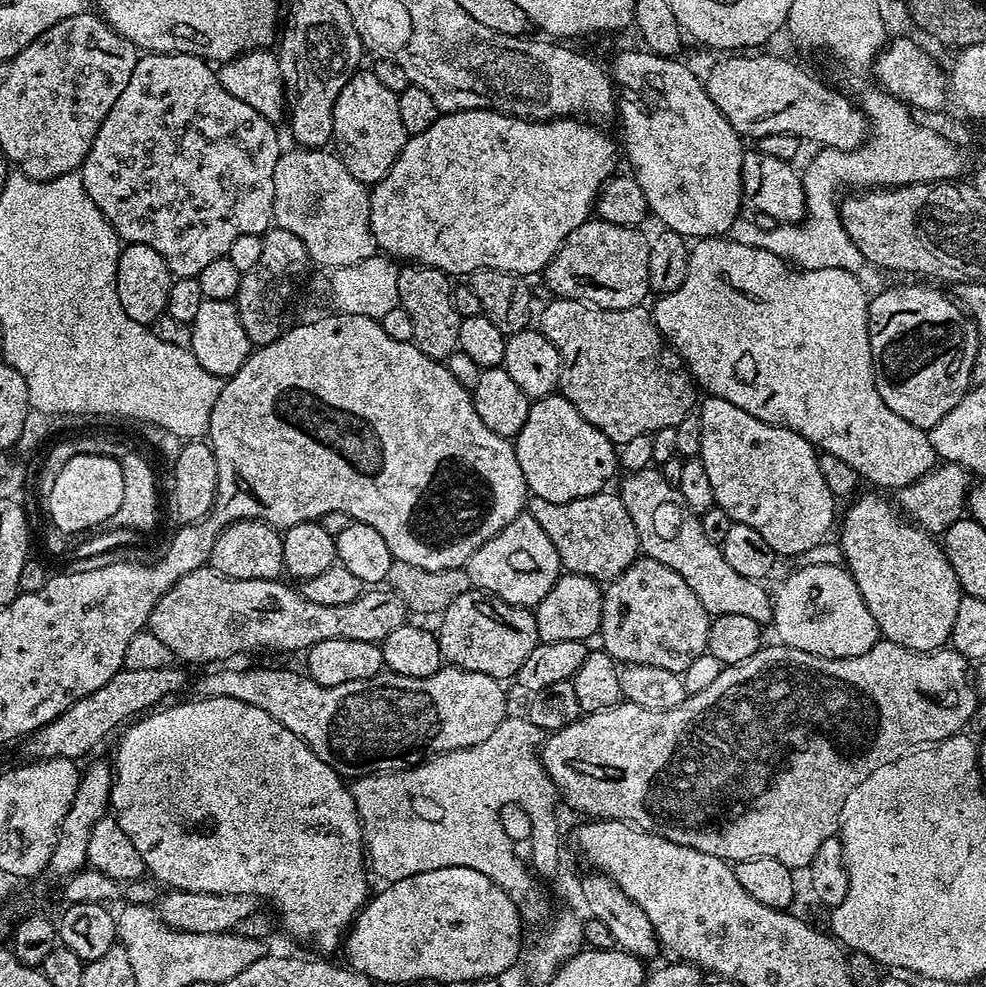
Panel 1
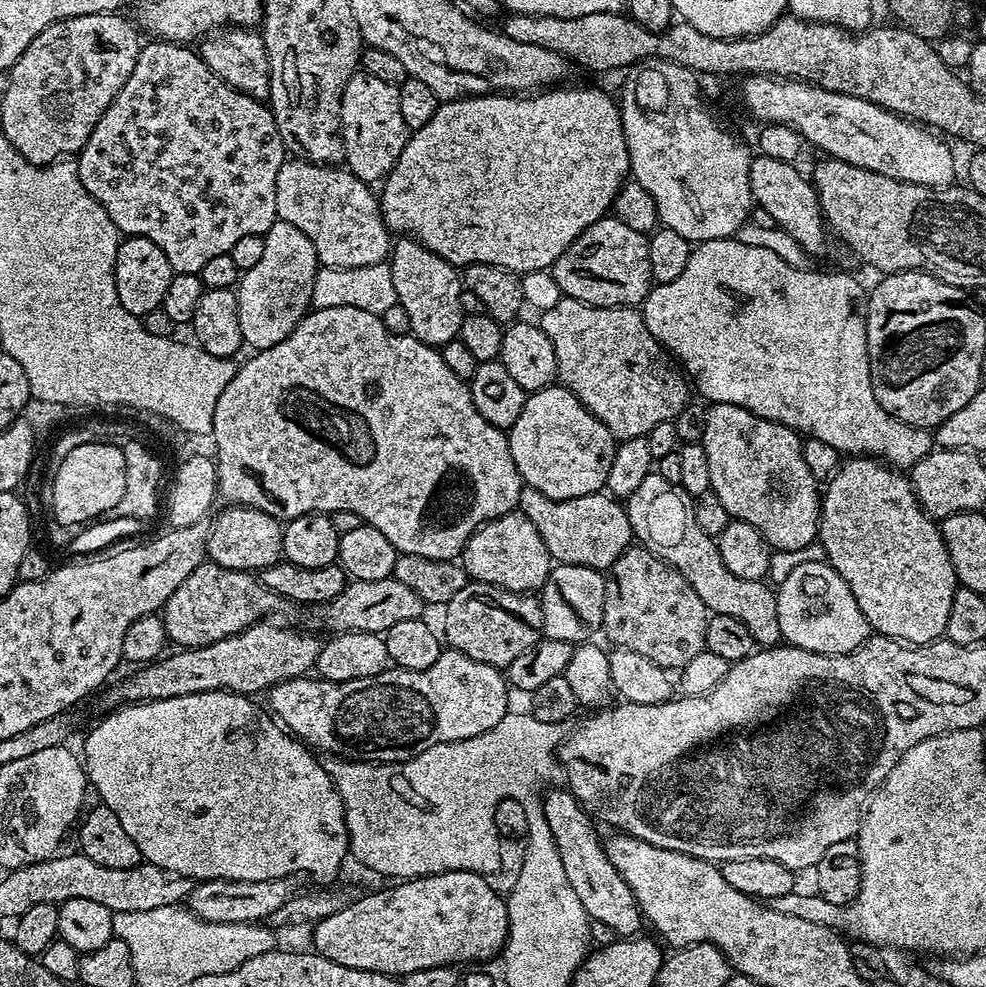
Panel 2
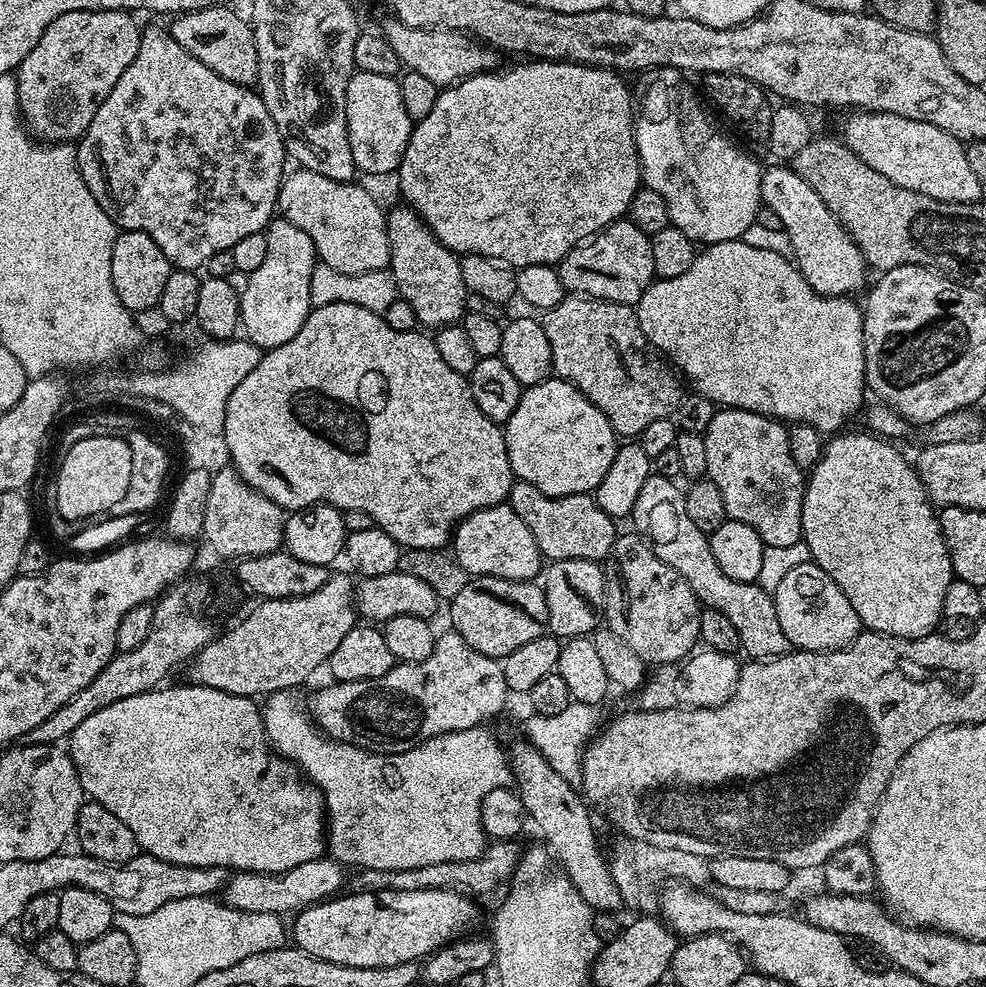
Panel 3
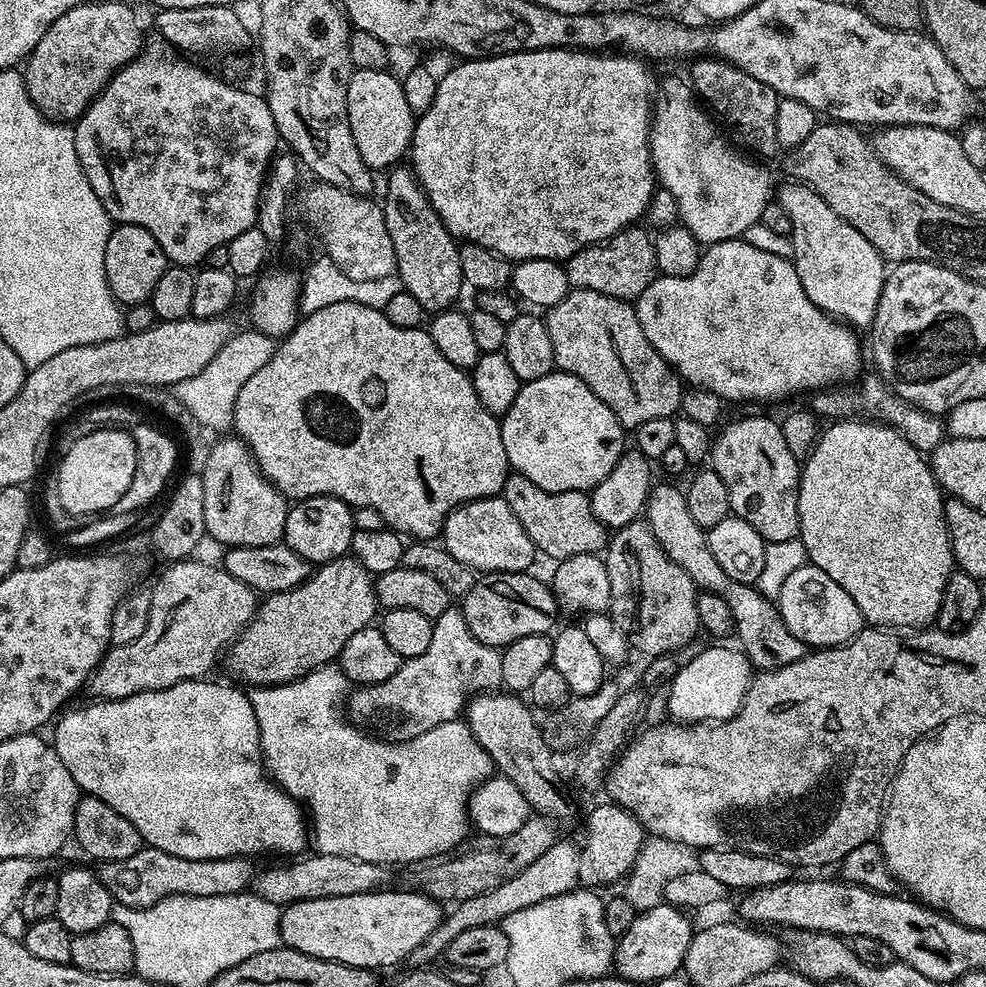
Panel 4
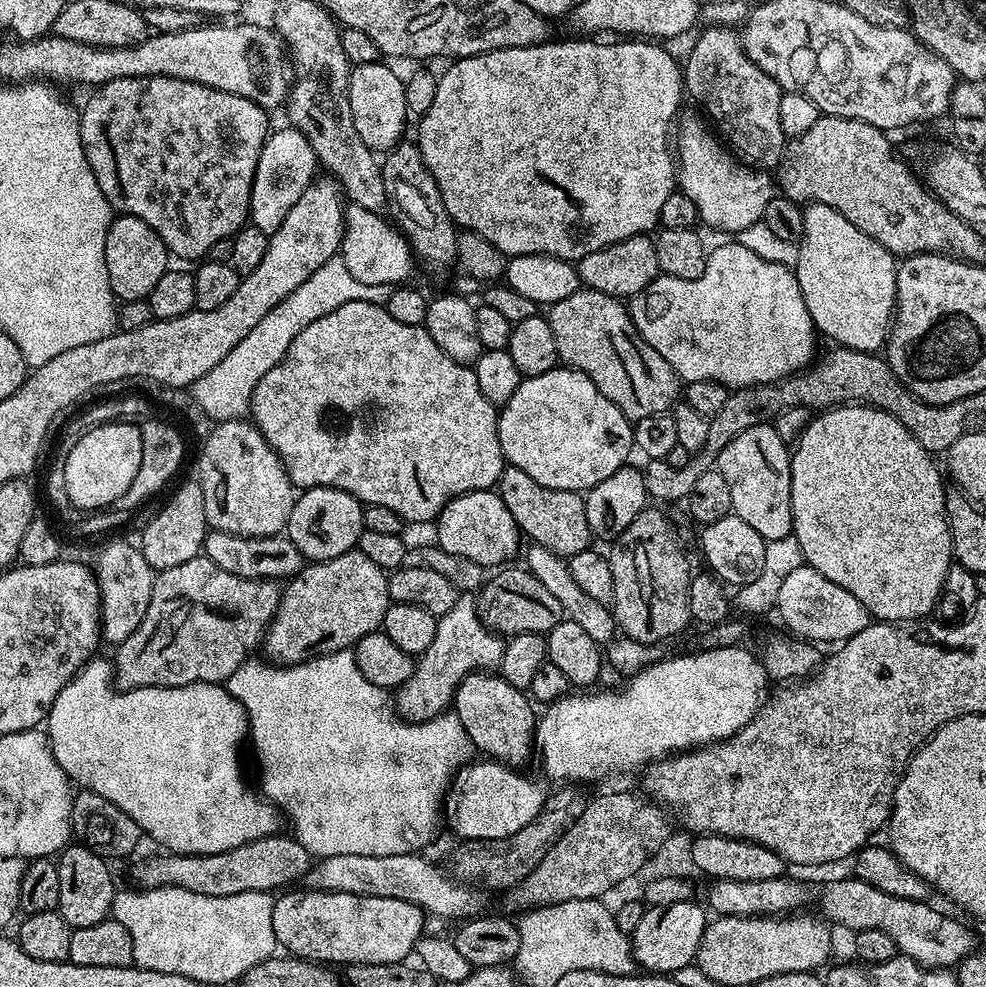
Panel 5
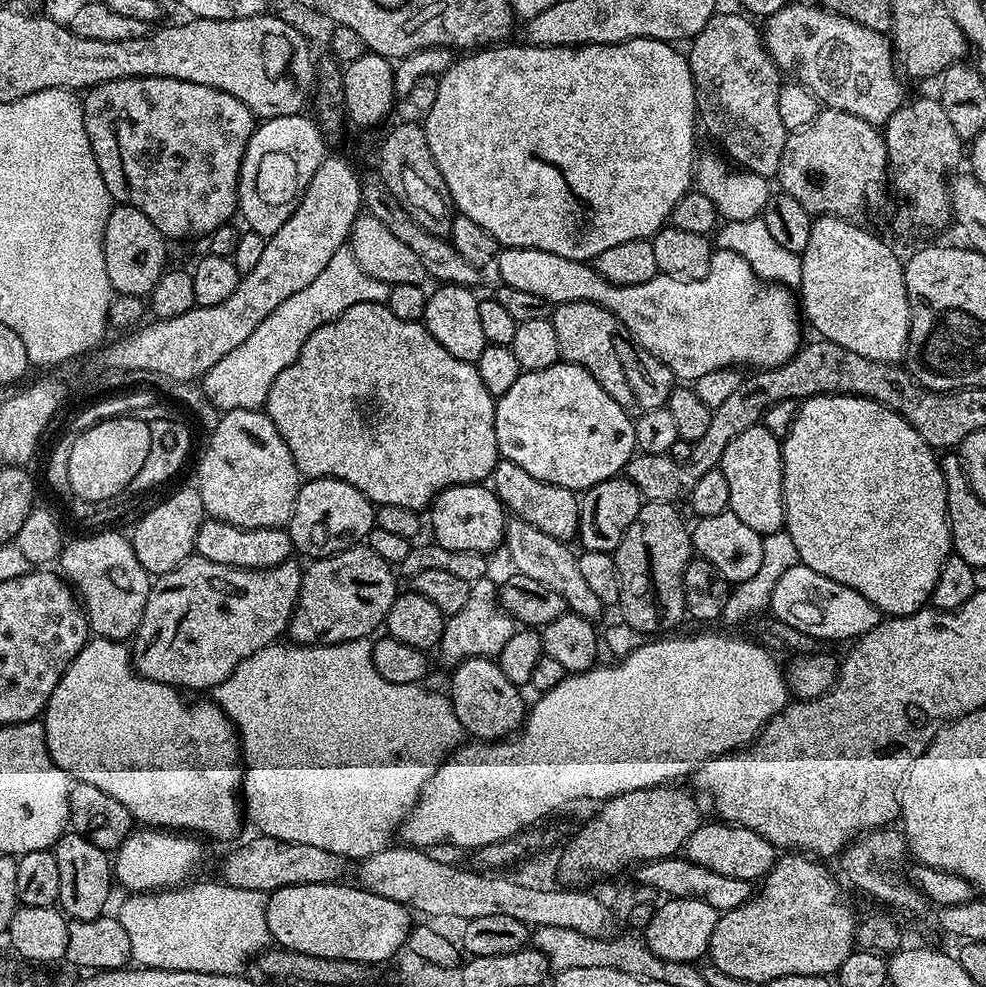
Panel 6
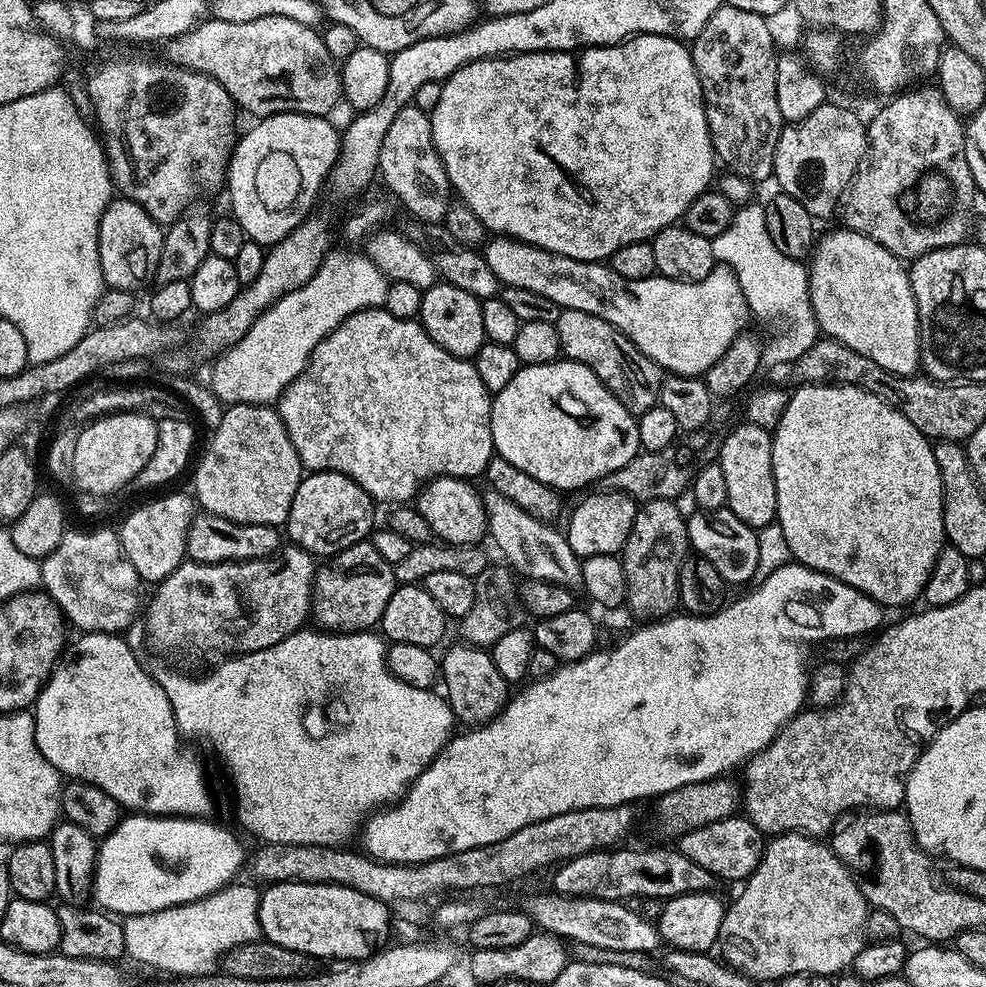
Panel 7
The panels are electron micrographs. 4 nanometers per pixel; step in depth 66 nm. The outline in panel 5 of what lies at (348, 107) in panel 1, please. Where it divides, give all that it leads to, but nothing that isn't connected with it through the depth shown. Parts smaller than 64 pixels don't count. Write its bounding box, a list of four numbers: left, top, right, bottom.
[348,62,410,154]

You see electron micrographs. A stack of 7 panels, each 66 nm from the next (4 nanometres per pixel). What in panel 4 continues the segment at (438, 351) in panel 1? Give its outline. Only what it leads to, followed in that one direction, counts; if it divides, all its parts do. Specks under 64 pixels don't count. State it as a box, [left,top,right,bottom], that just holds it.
[382,167,466,313]

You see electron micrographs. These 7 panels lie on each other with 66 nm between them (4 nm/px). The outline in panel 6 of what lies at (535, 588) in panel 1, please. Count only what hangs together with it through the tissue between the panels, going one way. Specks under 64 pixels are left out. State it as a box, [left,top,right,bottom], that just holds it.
[431,483,506,554]

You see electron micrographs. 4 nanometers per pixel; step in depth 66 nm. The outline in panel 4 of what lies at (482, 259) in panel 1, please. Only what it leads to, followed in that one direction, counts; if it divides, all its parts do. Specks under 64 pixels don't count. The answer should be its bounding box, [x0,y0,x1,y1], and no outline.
[410,48,658,262]

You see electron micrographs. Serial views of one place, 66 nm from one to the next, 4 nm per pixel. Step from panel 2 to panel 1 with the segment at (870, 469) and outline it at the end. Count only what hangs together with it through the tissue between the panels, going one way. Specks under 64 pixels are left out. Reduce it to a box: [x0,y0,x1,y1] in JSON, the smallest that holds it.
[838,492,962,652]

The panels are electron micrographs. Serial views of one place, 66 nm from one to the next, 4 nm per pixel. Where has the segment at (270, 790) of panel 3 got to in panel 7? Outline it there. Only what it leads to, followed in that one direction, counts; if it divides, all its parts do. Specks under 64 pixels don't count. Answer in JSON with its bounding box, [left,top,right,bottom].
[34,632,212,817]

